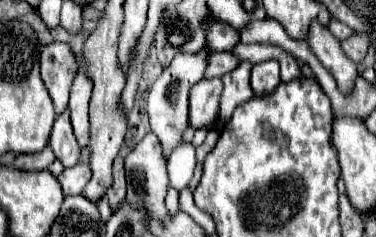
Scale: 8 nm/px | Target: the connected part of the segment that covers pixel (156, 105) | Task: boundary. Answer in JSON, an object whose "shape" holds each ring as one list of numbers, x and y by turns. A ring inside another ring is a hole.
{"shape":[[205,46,203,50,199,50,197,54,191,54,191,56,187,56,187,54,175,56,175,60,171,60,171,64,167,68,163,68,161,76,149,90,149,110,147,112,149,112,149,120,151,120,151,130,159,136,165,156,169,156,171,150,183,142,181,134,183,134,183,130,189,128,189,124,187,124,189,90,203,78,209,54,211,54,211,50]]}

